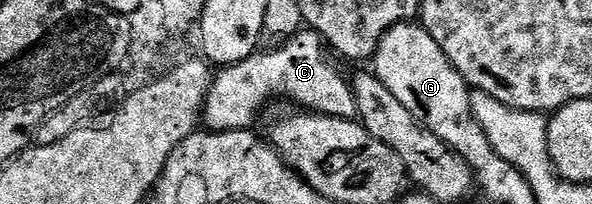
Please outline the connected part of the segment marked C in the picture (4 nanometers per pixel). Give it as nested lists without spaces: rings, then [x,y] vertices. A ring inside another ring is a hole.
[[[301,30],[282,45],[267,50],[271,51],[263,49],[245,61],[226,64],[220,70],[223,72],[220,75],[218,72],[212,78],[211,92],[205,108],[205,123],[208,128],[215,131],[250,128],[251,122],[258,117],[259,110],[274,95],[288,95],[303,103],[299,105],[304,108],[314,109],[325,115],[336,115],[339,119],[356,116],[354,86],[331,60],[332,52],[325,46],[325,40],[318,31]]]

